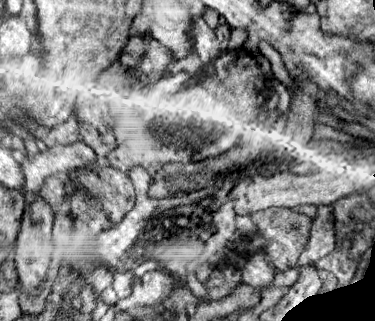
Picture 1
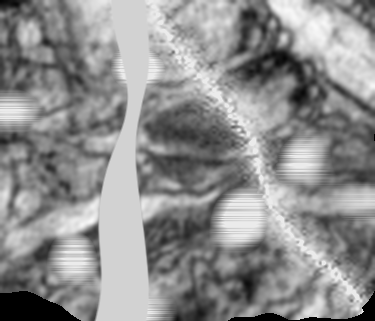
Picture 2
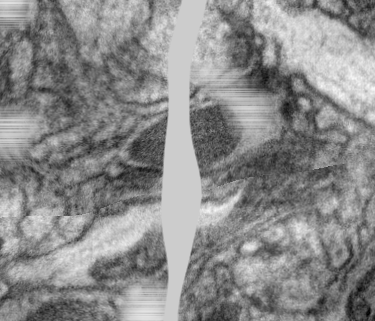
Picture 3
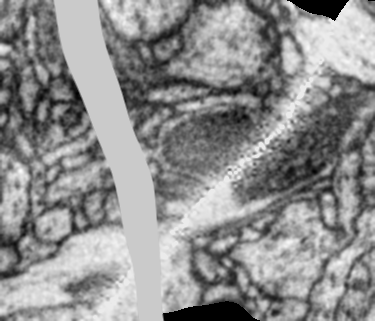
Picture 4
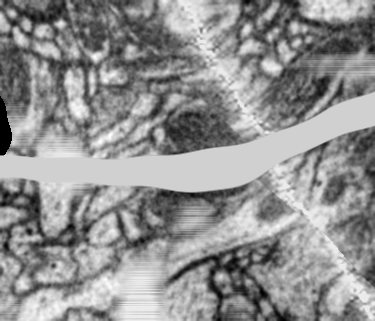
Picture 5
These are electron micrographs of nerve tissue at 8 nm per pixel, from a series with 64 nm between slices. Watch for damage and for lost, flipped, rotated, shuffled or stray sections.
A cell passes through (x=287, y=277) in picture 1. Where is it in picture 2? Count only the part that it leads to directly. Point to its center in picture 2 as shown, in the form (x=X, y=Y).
(x=280, y=309)

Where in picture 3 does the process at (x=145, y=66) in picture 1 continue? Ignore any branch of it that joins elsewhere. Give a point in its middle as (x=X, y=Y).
(x=152, y=89)

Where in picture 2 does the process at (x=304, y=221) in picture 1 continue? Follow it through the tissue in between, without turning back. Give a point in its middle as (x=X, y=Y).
(x=273, y=266)

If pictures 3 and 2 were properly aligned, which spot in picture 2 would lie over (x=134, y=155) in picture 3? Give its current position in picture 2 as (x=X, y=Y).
(x=152, y=139)

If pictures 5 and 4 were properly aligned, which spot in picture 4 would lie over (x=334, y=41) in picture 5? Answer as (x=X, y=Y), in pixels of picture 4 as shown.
(x=364, y=88)

